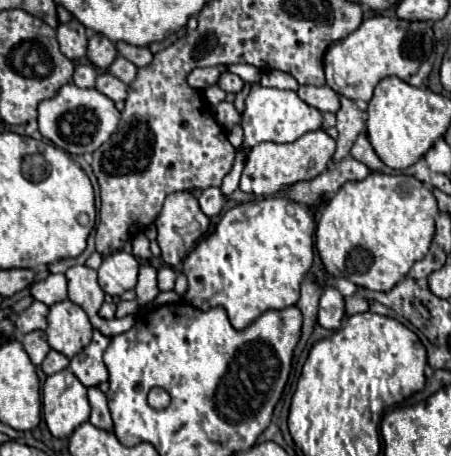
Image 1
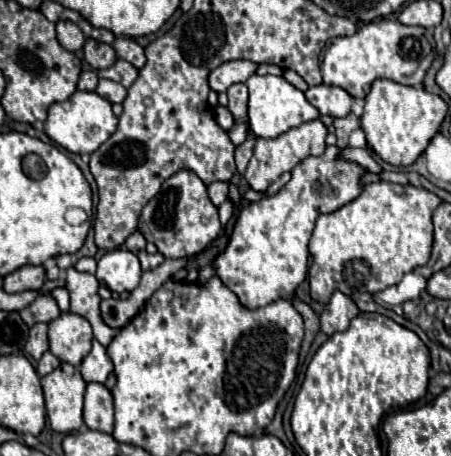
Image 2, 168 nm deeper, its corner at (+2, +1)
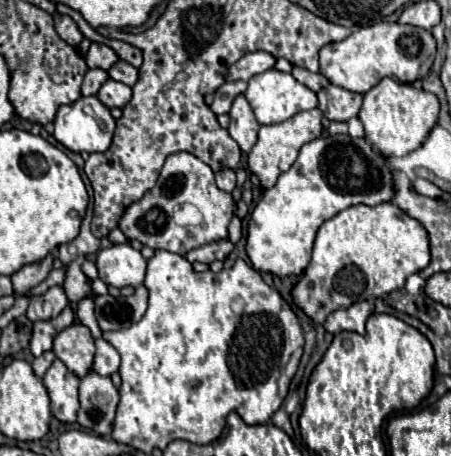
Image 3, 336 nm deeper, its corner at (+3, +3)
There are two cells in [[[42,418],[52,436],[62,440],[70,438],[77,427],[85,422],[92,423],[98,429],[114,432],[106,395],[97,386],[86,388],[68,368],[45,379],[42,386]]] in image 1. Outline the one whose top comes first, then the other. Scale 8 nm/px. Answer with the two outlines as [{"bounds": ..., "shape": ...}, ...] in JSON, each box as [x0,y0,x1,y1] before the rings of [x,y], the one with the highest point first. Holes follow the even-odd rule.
[{"bounds":[42,371,90,438],"shape":[[[69,371],[48,375],[42,386],[42,418],[55,438],[70,438],[90,418],[87,388]]]},{"bounds":[87,386,114,432],"shape":[[[95,386],[87,388],[87,397],[91,408],[88,422],[98,429],[114,432],[106,395],[99,387]]]}]

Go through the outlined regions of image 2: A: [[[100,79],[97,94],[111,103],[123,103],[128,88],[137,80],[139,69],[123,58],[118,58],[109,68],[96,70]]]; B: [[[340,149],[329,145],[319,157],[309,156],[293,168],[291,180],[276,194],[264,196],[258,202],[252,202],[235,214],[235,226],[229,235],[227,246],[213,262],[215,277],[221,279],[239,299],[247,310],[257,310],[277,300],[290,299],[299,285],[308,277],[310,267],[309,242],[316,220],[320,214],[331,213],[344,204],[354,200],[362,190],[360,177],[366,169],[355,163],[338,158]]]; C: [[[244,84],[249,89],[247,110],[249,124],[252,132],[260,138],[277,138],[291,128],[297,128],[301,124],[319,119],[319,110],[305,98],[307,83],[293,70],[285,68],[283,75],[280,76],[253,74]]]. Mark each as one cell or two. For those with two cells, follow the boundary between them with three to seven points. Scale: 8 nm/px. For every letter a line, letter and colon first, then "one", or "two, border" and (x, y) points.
A: two, border (100, 79), (113, 79), (127, 89)
B: one
C: two, border (281, 77), (284, 77), (303, 92)

